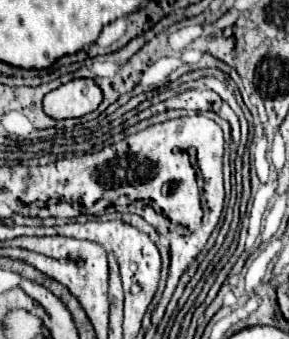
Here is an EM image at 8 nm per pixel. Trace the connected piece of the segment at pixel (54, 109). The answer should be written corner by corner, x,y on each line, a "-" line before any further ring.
75,79
47,93
43,111
53,119
75,119
95,111
101,99
101,89
91,79

